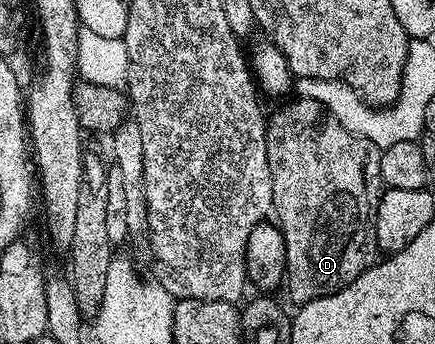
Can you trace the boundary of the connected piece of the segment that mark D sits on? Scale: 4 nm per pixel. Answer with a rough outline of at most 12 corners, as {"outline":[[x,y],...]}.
{"outline":[[312,100],[266,123],[293,305],[377,263],[382,149]]}

